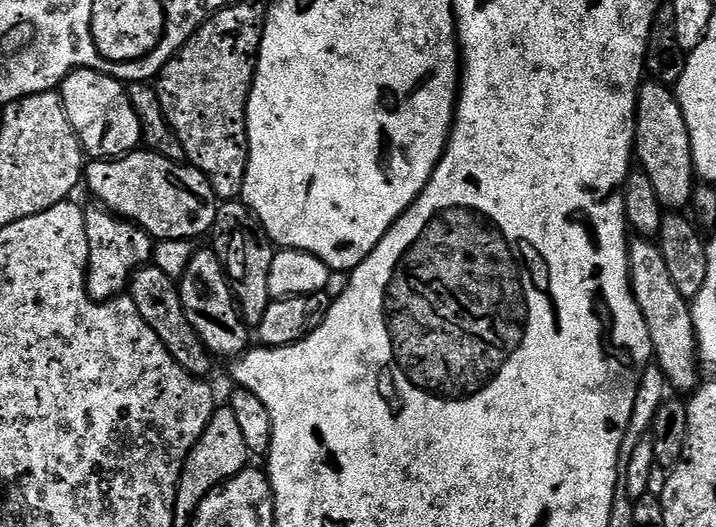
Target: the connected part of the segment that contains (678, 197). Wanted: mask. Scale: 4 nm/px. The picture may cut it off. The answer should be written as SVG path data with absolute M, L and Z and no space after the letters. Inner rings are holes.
M659 82L640 85L640 101L636 104L636 150L639 167L650 178L660 203L668 210L684 210L694 200L698 187L696 163L692 157L690 130L676 100L675 91Z

